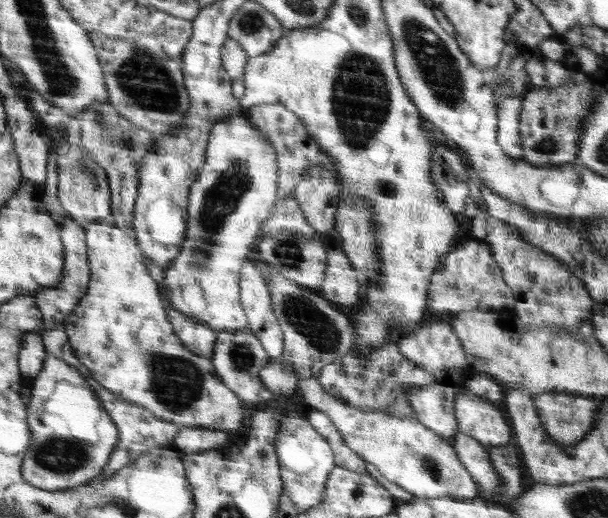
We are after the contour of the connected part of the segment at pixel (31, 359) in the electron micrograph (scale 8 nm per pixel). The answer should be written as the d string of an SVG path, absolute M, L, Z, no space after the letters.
M43 329L24 335L24 346L19 357L23 375L30 384L42 373L46 359L48 359L44 335L45 330Z

